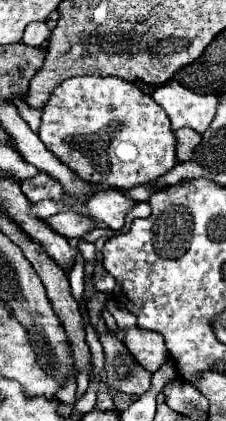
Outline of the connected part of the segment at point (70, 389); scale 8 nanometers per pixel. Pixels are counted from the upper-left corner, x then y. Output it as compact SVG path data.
M70 375L69 381L57 391L56 398L61 402L67 402L70 405L75 405L77 382L75 375Z

